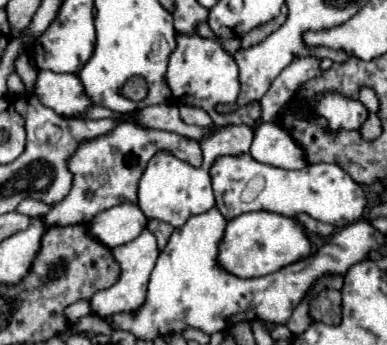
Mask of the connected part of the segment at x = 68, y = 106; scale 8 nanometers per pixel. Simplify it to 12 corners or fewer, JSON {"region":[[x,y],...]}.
{"region":[[38,70],[34,96],[60,116],[92,102],[76,74]]}

